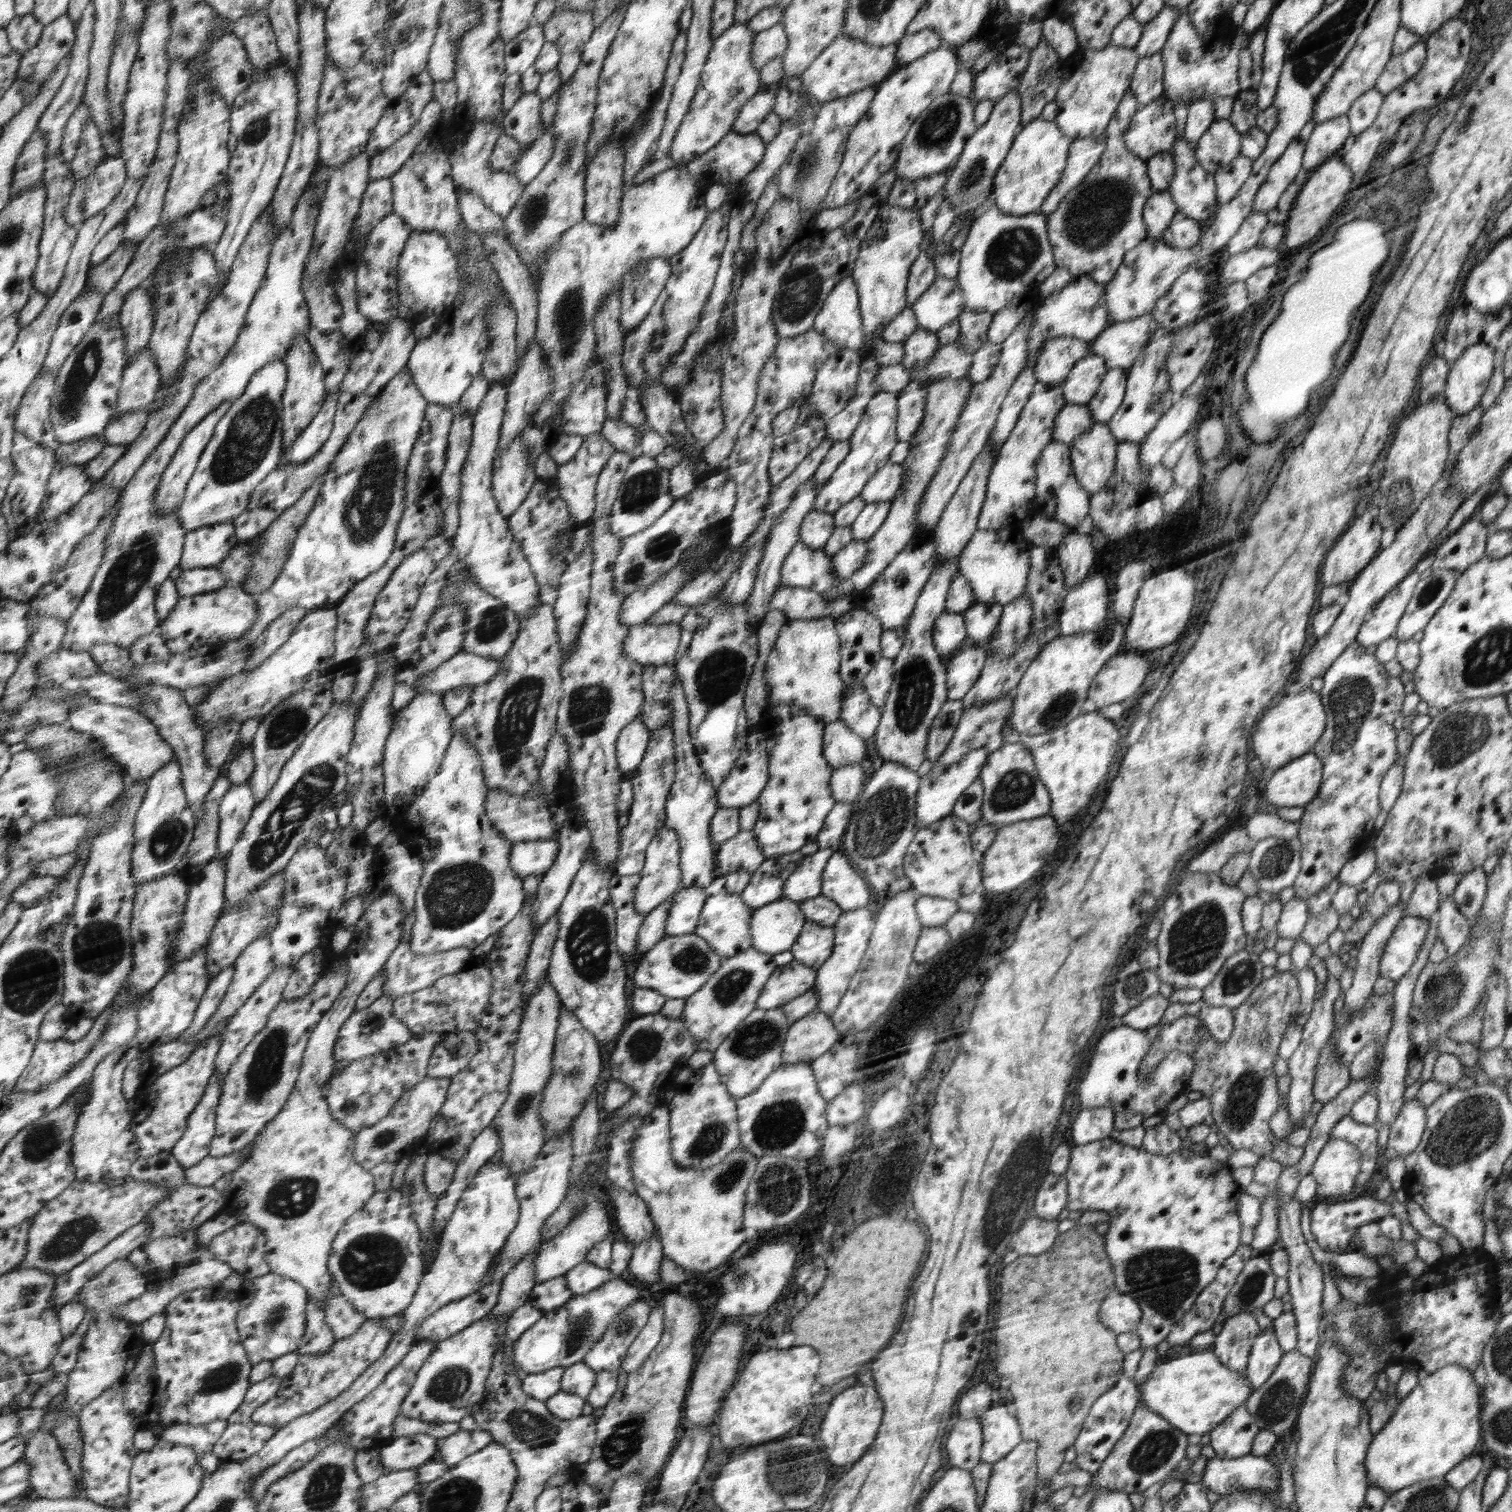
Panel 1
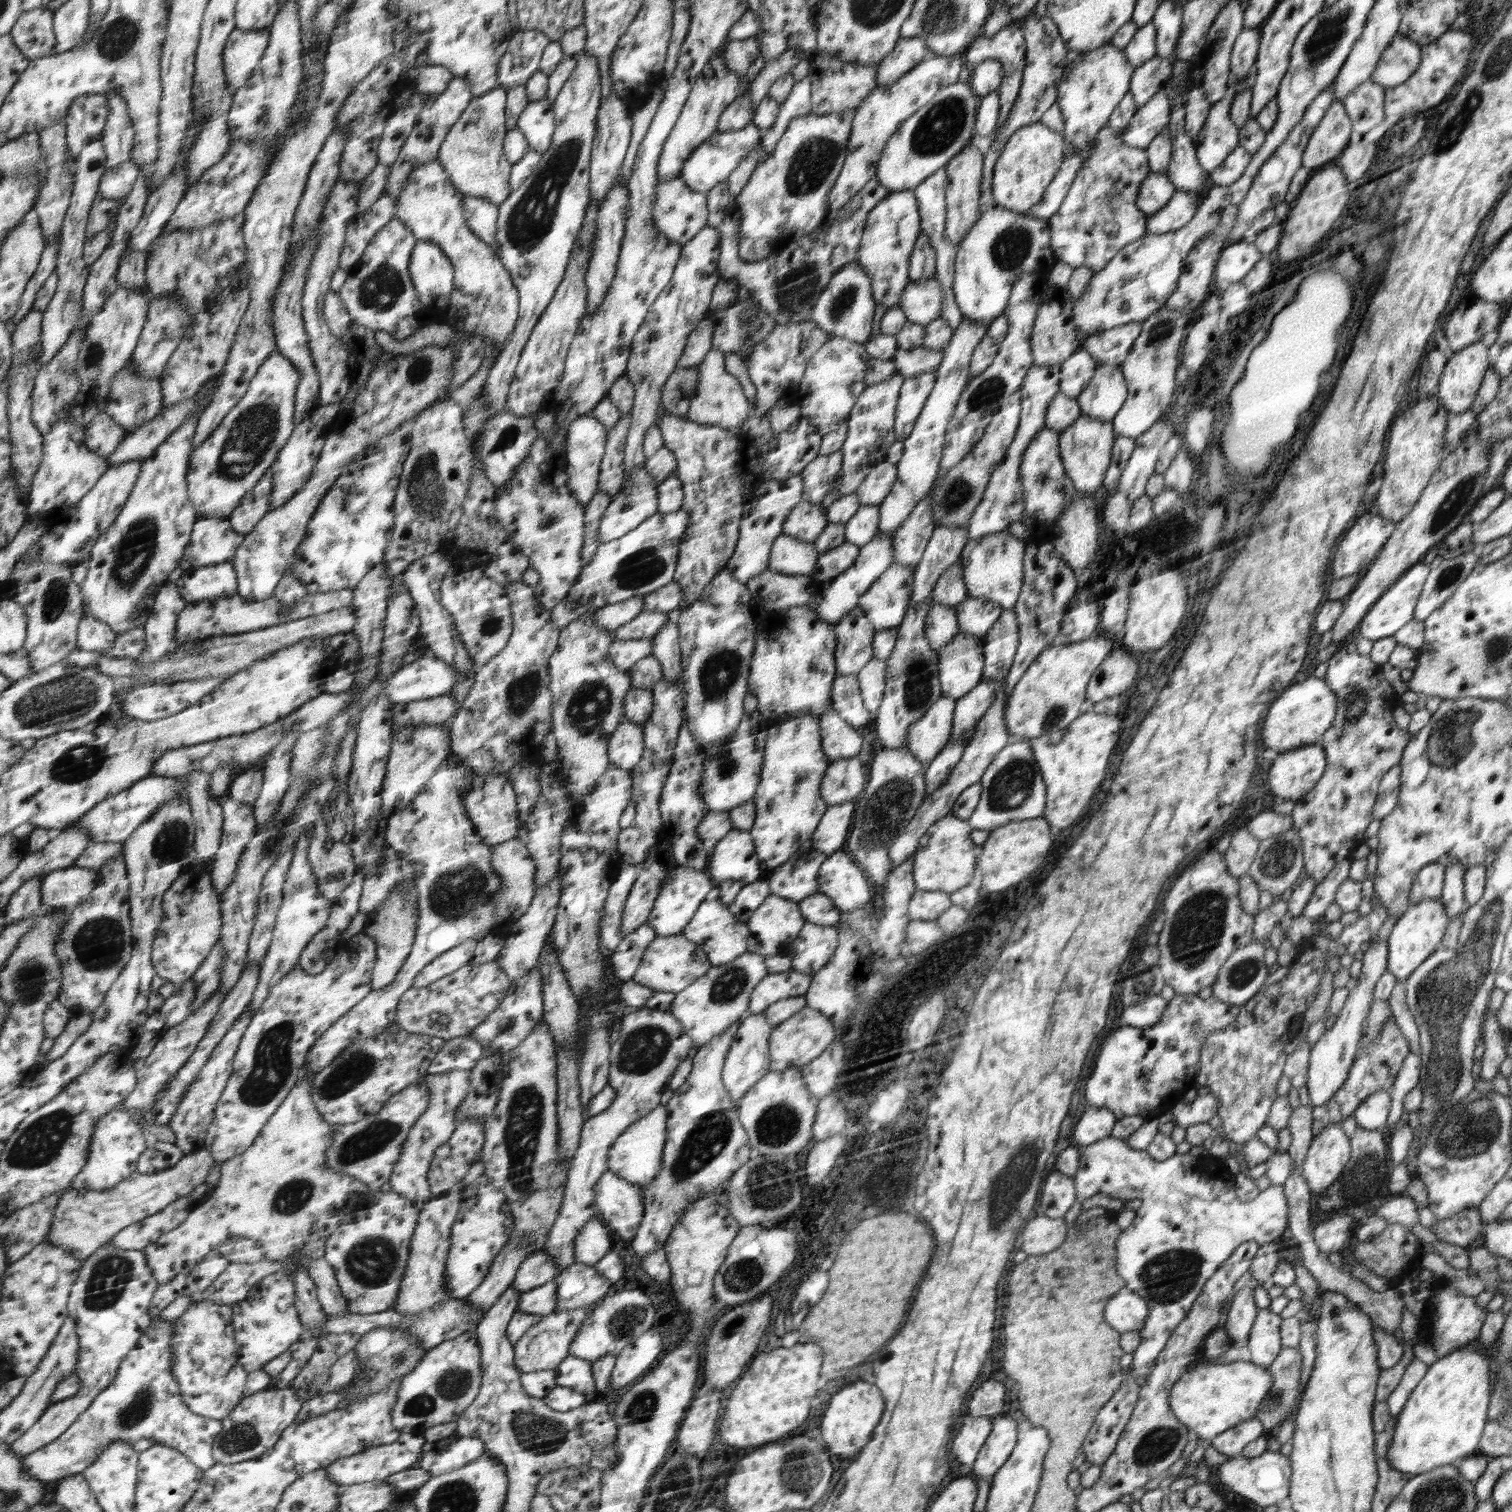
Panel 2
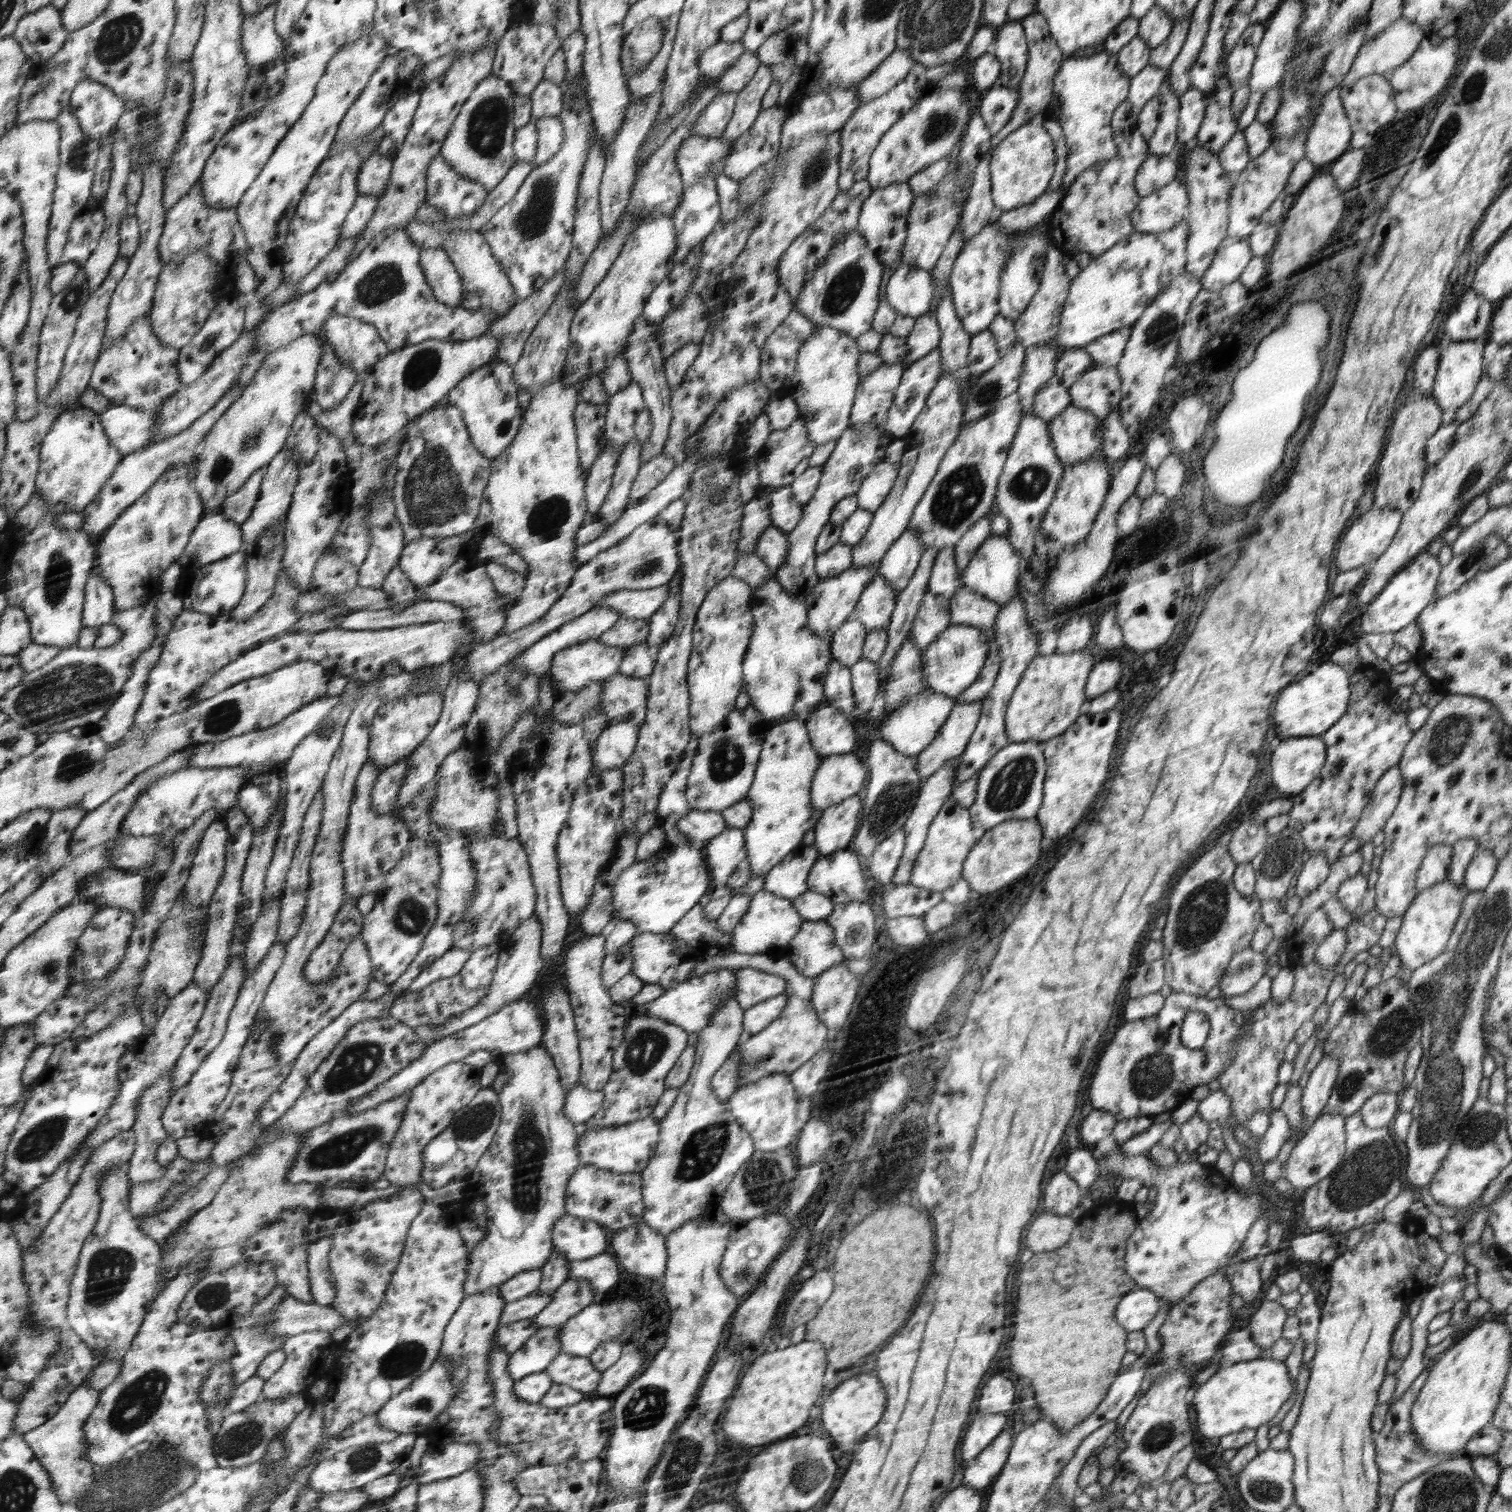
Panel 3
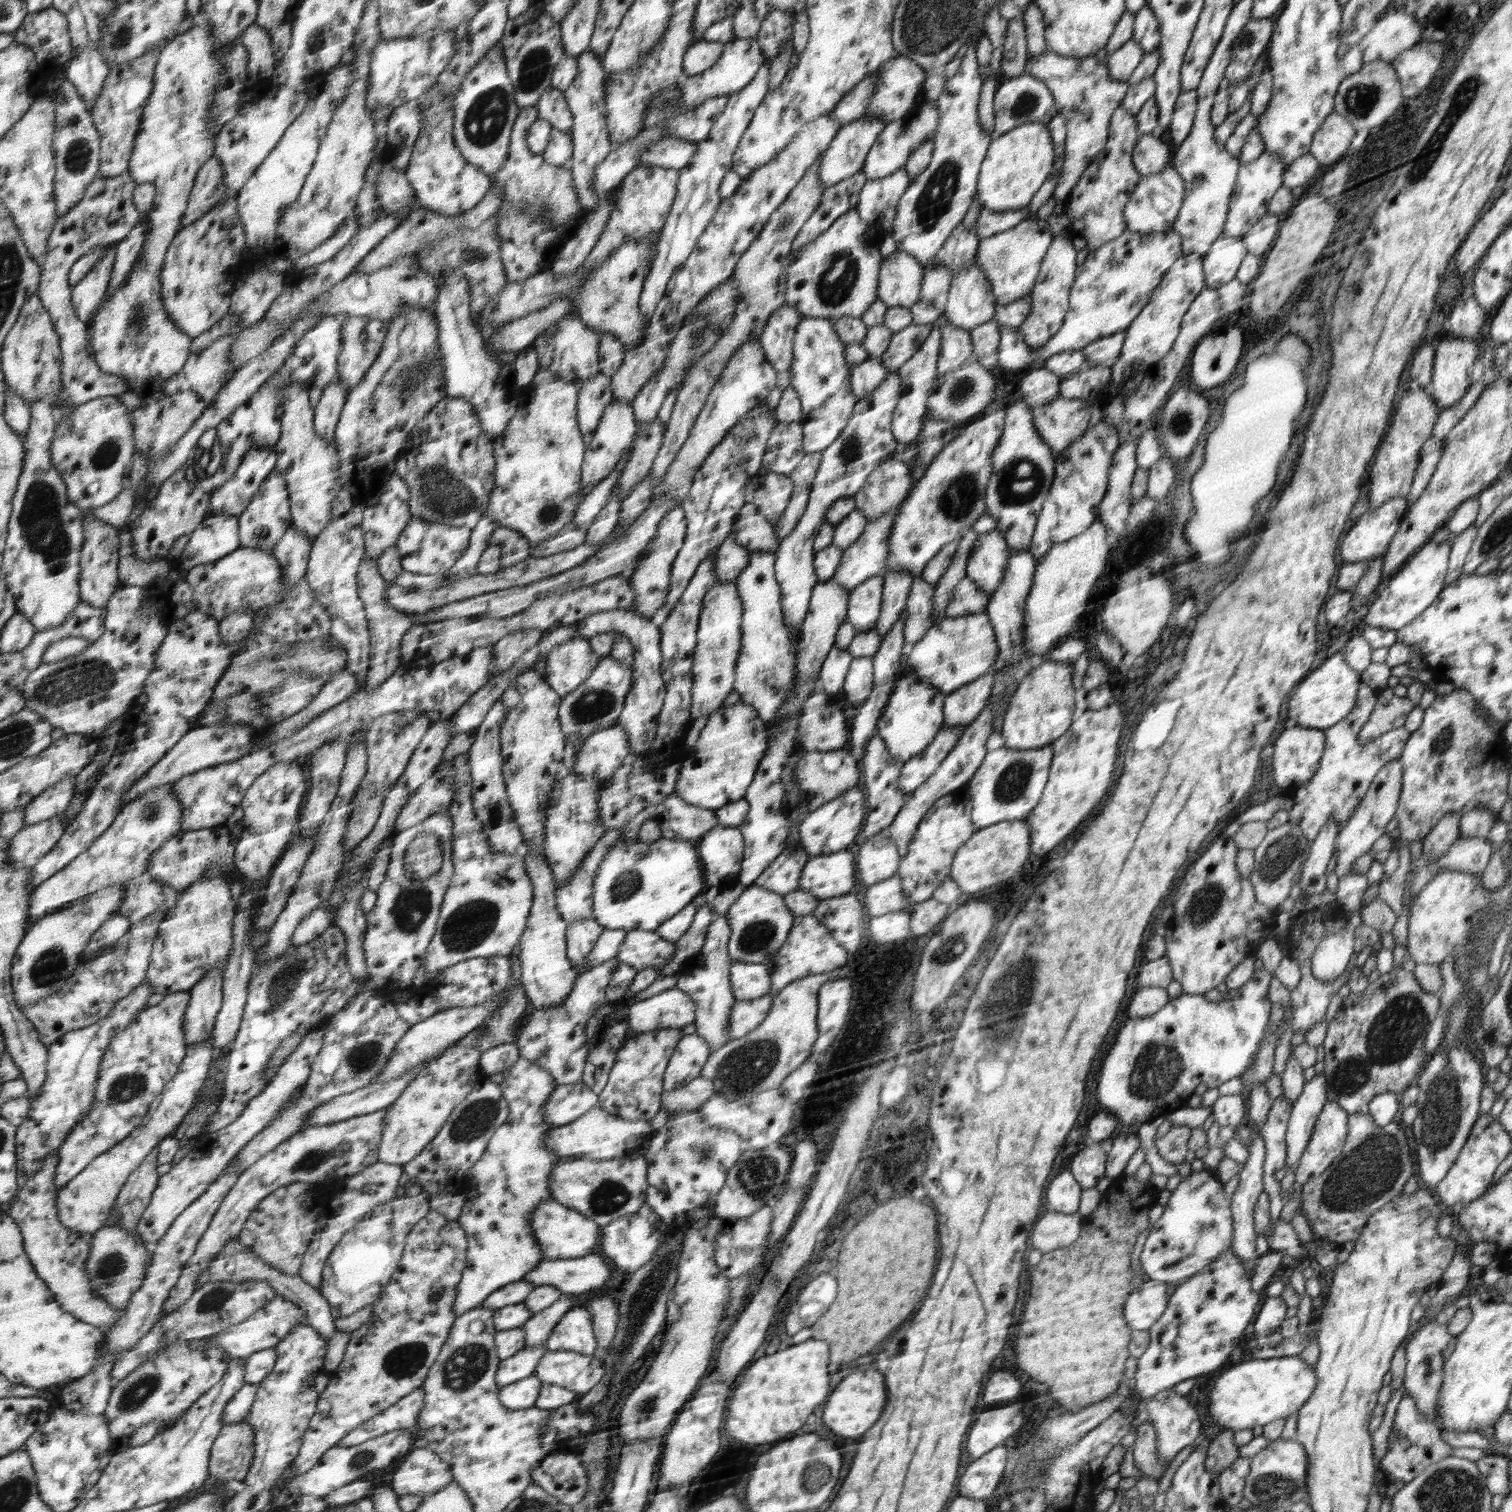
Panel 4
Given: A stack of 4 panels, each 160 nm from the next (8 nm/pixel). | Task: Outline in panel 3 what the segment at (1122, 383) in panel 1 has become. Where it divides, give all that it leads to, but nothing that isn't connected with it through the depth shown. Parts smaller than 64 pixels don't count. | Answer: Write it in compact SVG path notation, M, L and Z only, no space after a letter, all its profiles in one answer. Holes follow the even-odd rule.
M1093 365L1068 389L1073 406L1091 411L1102 421L1115 408L1119 408L1120 387L1121 380L1116 367Z

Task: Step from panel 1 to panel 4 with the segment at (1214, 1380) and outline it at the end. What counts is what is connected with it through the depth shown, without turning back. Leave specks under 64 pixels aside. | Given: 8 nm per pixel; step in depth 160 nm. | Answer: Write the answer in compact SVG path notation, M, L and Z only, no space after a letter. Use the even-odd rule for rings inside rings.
M1296 1356L1246 1359L1246 1362L1223 1367L1222 1374L1210 1391L1209 1413L1219 1428L1233 1431L1253 1429L1272 1420L1288 1418L1312 1396L1317 1383L1315 1370Z

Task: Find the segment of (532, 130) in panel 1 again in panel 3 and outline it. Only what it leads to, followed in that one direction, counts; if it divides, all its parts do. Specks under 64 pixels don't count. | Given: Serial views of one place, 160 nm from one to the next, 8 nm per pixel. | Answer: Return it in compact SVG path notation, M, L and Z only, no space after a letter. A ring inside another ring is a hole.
M545 116L537 119L532 118L532 121L538 126L539 131L539 145L533 163L534 165L540 165L548 162L554 154L560 152L560 147L564 144L566 131L559 117Z

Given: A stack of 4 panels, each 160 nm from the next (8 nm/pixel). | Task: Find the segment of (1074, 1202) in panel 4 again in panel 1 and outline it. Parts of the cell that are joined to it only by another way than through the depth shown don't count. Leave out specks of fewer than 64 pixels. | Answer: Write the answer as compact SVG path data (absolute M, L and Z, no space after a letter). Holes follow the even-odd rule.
M1048 1174L1043 1186L1035 1194L1033 1216L1054 1220L1066 1208L1069 1198L1068 1180L1064 1175Z

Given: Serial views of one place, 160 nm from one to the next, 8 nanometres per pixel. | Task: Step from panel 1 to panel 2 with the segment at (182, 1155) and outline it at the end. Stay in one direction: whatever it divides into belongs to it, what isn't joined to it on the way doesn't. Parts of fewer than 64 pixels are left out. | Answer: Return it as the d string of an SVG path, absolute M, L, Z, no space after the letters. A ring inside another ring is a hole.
M249 1006L234 1021L234 1024L228 1029L220 1044L213 1048L212 1054L209 1056L208 1062L202 1067L202 1070L196 1077L196 1082L191 1084L189 1091L185 1094L184 1101L180 1104L180 1108L176 1110L176 1116L170 1123L170 1128L177 1136L178 1147L182 1148L186 1154L196 1153L205 1147L205 1139L208 1126L214 1119L214 1110L218 1105L219 1098L222 1096L224 1087L228 1078L234 1070L232 1063L236 1054L241 1038L245 1033L246 1027L250 1024L253 1017L253 1010Z

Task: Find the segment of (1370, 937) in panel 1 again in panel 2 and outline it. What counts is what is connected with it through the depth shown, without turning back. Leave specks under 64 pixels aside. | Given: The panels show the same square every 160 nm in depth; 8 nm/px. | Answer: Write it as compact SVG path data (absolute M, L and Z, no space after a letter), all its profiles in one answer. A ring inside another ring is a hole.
M1387 940L1370 942L1368 950L1363 952L1363 954L1361 974L1358 978L1357 986L1349 992L1332 1028L1326 1030L1314 1044L1314 1047L1311 1048L1306 1087L1312 1108L1323 1106L1347 1081L1349 1070L1353 1066L1355 1054L1361 1042L1363 1027L1374 999L1374 986L1376 986L1376 982L1387 969Z

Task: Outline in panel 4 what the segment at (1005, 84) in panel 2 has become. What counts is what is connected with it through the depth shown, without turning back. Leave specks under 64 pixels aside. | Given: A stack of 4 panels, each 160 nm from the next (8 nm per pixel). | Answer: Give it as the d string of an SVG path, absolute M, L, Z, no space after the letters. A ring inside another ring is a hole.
M1021 16L1012 18L1008 21L1006 29L1001 73L1008 78L1020 76L1025 72L1029 59L1024 21Z

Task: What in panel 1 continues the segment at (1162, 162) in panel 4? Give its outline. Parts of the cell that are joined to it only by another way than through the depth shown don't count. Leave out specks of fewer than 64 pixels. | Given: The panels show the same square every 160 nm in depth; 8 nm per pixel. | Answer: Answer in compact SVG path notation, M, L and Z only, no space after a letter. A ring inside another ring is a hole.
M1168 189L1153 192L1143 209L1143 220L1147 228L1146 239L1163 238L1163 232L1172 223L1176 212L1176 204Z

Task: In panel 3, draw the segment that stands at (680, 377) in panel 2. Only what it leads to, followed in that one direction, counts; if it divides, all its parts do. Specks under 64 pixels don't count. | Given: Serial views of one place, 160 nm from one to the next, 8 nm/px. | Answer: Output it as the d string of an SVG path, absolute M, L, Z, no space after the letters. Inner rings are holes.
M840 131L830 136L820 134L820 136L808 137L807 141L799 142L795 148L786 150L784 154L775 157L767 165L739 182L739 210L748 211L750 207L758 205L758 207L764 207L764 214L730 272L732 280L730 284L734 284L734 288L732 292L728 292L721 317L708 328L701 341L700 352L692 366L686 371L682 382L671 390L671 423L667 443L663 448L666 456L679 459L685 450L685 440L696 436L703 422L716 408L719 401L728 392L733 392L737 386L752 382L759 374L764 343L793 309L792 296L788 295L788 291L784 291L783 282L779 277L780 258L800 234L810 229L823 217L831 207L832 201L838 197L839 158L841 156L842 134Z

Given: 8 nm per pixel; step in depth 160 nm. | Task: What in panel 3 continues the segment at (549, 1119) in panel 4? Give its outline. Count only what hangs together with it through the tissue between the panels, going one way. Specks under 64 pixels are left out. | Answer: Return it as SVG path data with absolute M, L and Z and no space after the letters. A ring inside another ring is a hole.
M577 1082L565 1093L564 1116L569 1122L582 1127L592 1116L598 1114L602 1108L605 1096L602 1091L586 1090Z

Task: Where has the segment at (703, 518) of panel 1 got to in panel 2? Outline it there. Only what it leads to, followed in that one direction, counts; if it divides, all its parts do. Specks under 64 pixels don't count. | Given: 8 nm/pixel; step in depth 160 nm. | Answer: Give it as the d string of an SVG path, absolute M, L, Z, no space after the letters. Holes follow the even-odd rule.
M683 506L671 513L656 512L624 536L601 543L567 596L550 610L554 627L562 630L587 610L640 597L672 582L679 559L680 540L690 517L691 512Z

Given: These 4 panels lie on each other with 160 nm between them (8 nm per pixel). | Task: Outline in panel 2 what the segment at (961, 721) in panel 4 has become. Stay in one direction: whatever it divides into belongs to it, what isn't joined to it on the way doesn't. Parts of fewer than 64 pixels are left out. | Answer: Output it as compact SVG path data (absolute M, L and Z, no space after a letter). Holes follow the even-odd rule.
M1003 609L995 627L984 635L986 668L984 681L1004 679L1010 673L1018 649L1018 622L1015 610Z

